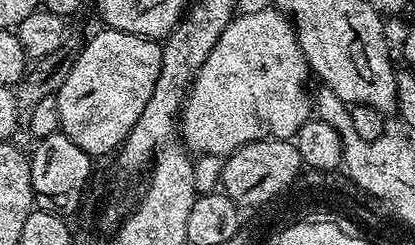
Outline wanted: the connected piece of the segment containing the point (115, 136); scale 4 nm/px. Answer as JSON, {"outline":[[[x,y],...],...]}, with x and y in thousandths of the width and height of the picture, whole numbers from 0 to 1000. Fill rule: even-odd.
{"outline":[[[243,118],[173,245],[173,278],[135,376],[145,531],[188,608],[224,641],[260,633],[308,563],[323,494],[342,478],[381,282],[390,282],[390,188],[373,159]]]}

